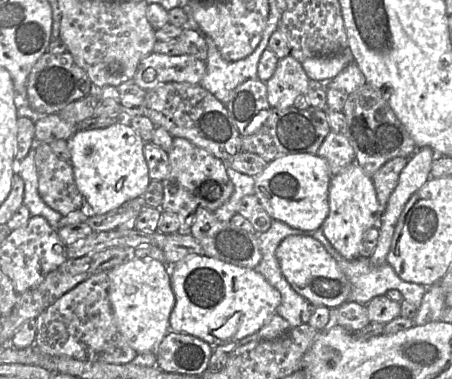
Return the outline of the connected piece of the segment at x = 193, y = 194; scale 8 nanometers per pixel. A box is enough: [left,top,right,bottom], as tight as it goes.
[160,137,234,235]

